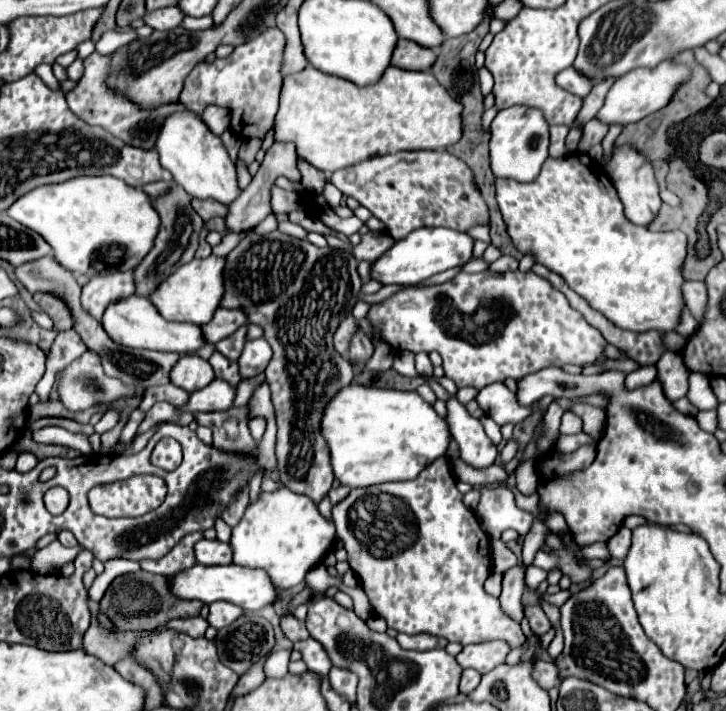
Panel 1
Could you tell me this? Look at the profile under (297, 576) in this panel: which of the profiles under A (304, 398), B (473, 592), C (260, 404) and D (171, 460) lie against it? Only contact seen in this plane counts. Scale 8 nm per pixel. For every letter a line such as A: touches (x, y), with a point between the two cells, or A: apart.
A: touches (301, 493)
B: touches (335, 526)
C: apart
D: apart

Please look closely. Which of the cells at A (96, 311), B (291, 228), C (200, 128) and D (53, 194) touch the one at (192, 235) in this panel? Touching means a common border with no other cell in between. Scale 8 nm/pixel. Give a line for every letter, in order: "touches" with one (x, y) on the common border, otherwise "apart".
A: touches (133, 282)
B: apart
C: touches (183, 190)
D: touches (155, 237)

